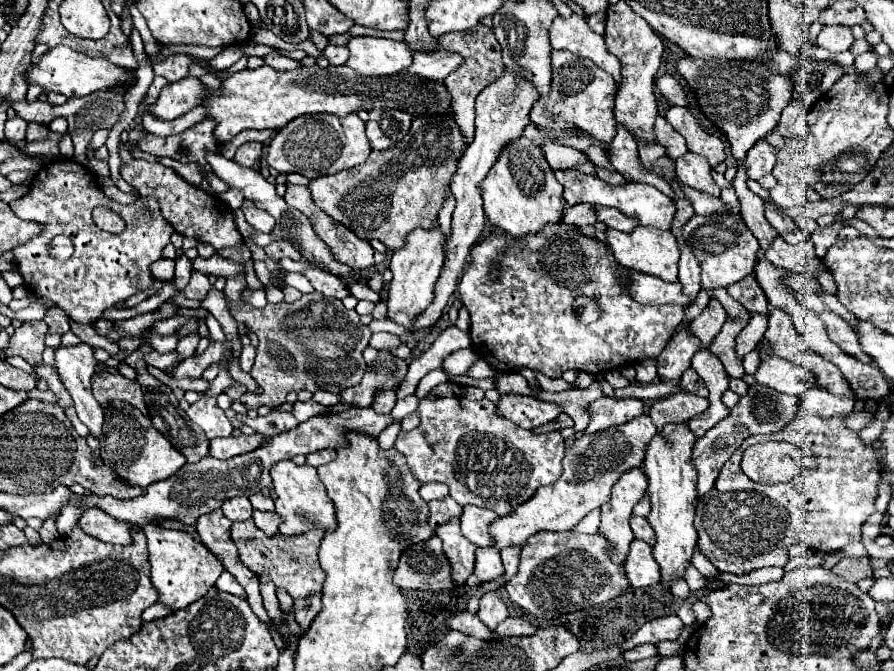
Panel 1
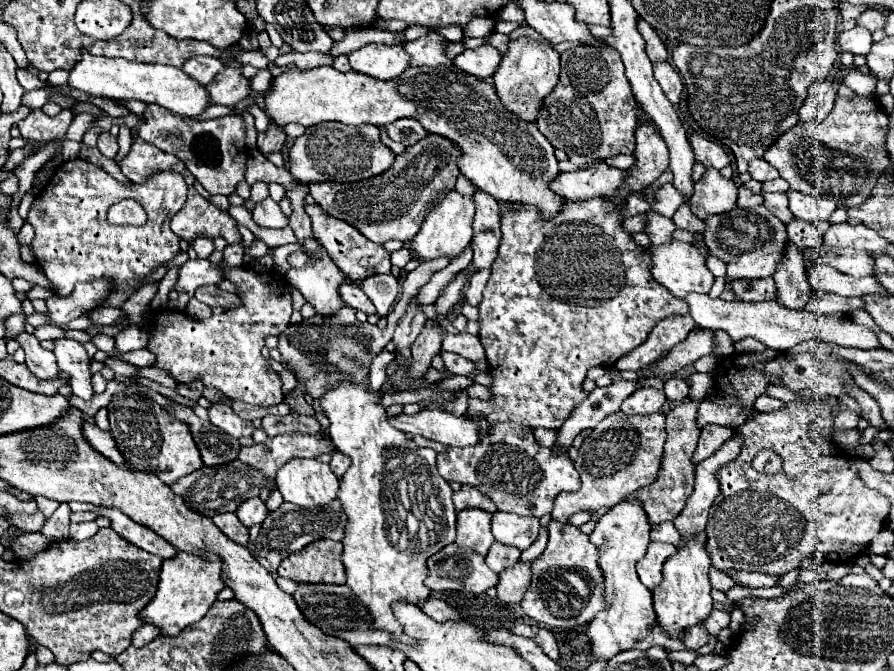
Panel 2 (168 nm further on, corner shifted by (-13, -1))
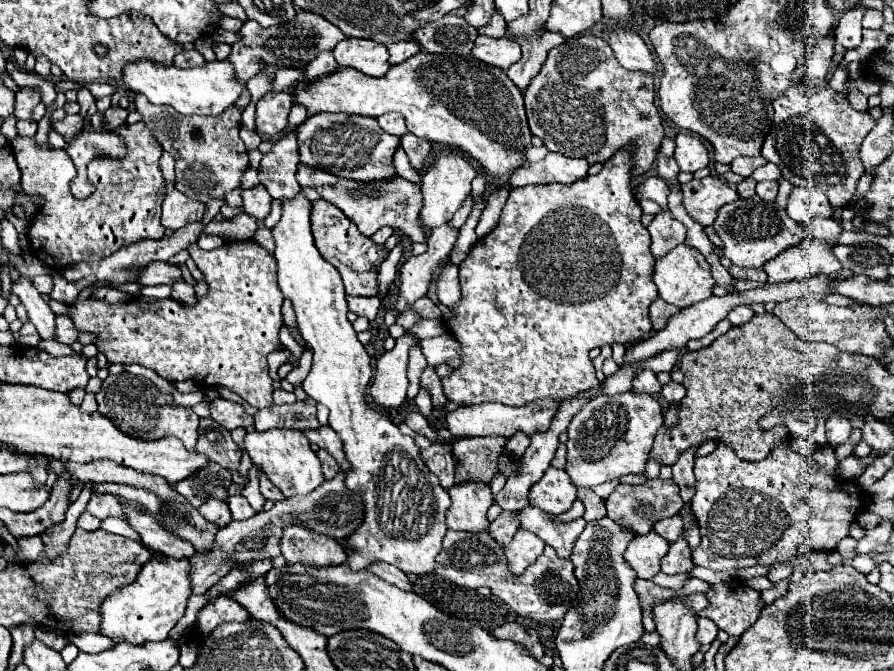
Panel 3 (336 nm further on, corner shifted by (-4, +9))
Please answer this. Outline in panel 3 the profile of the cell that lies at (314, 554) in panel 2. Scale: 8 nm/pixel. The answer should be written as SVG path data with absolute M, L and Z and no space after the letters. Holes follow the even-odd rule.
M283 526L279 548L287 564L303 562L309 566L333 566L347 560L345 550L333 538L305 530L301 526Z

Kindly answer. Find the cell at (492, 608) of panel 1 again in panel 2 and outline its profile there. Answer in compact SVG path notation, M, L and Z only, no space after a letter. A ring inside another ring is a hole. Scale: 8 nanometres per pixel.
M516 564L516 568L502 572L496 584L498 600L502 600L504 604L518 604L530 586L530 576L530 564Z

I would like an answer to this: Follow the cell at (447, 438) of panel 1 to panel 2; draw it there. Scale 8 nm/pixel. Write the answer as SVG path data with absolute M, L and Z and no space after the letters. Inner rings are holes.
M468 412L464 418L480 426L480 440L474 446L446 448L444 452L438 452L436 468L444 480L474 486L502 512L536 518L552 512L554 498L562 490L580 488L580 476L570 456L558 448L540 446L532 430L514 430L510 424L492 424L484 416L470 418Z

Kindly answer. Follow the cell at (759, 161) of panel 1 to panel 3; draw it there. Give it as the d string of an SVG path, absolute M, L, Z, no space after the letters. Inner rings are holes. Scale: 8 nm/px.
M763 156L757 158L735 158L735 162L731 162L731 170L743 178L751 176L753 170L757 170L759 166L763 166L767 160Z

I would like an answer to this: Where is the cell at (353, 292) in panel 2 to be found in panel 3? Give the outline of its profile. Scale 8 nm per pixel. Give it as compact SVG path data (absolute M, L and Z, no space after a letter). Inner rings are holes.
M347 298L347 304L349 304L349 310L351 312L355 312L357 316L367 318L369 322L375 320L377 310L381 306L379 298Z

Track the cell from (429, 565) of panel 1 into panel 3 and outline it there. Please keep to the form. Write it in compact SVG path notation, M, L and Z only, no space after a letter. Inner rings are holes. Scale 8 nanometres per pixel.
M447 530L443 538L443 550L437 556L435 574L463 588L475 590L485 586L519 616L533 618L537 622L561 620L563 614L571 608L571 602L575 600L575 590L579 590L577 578L573 574L573 564L559 560L551 546L547 546L545 552L531 566L527 566L523 574L519 576L511 574L511 570L507 568L507 558L503 556L503 546L493 540L489 530L483 532Z

